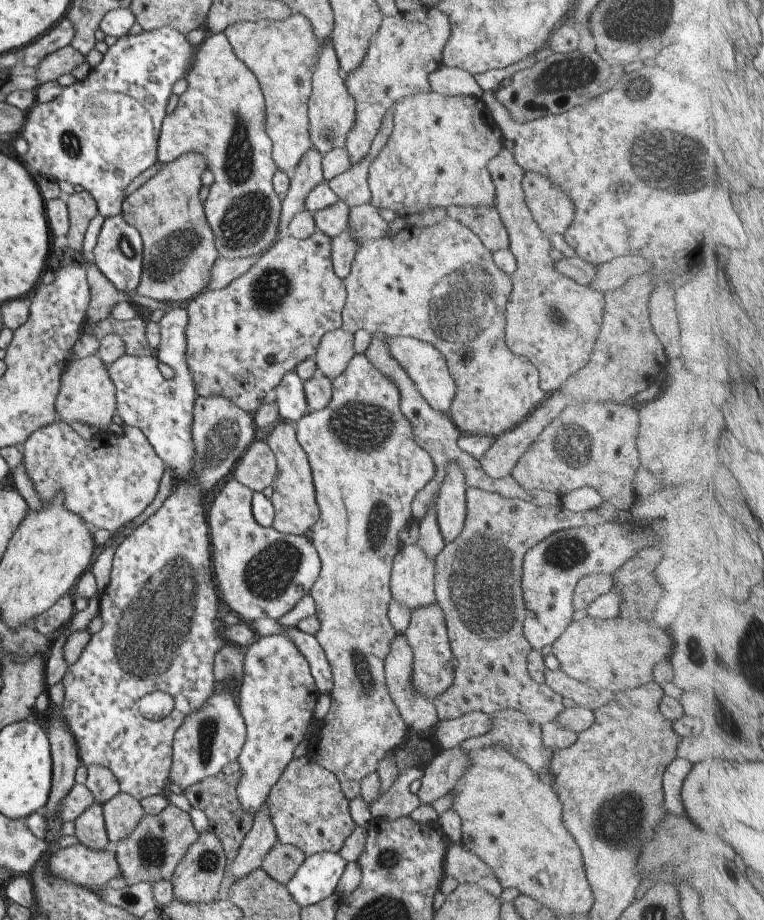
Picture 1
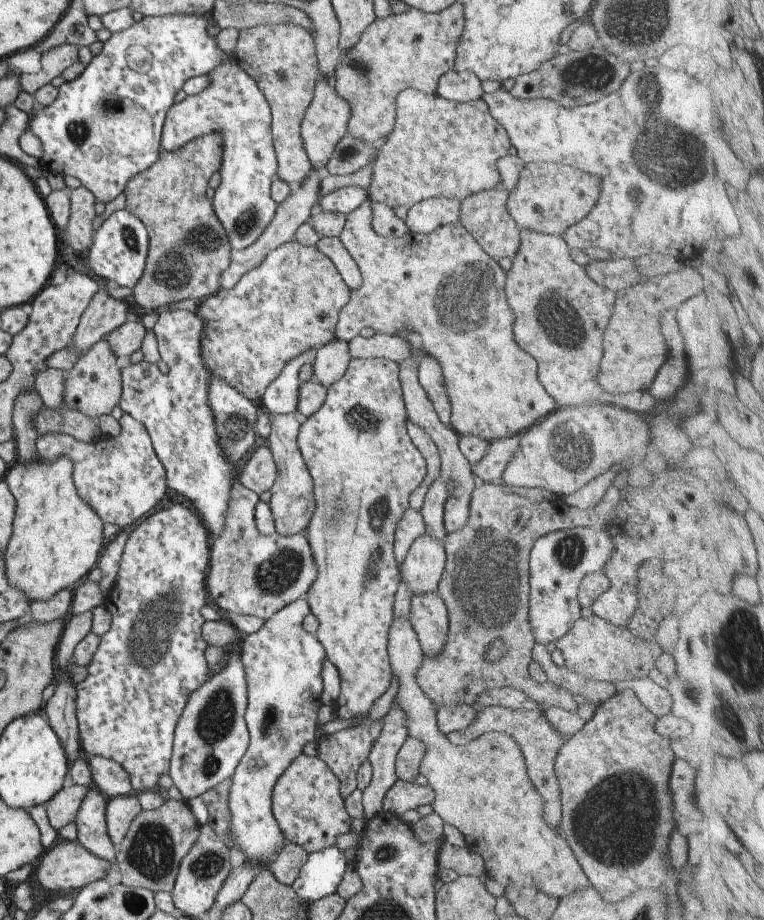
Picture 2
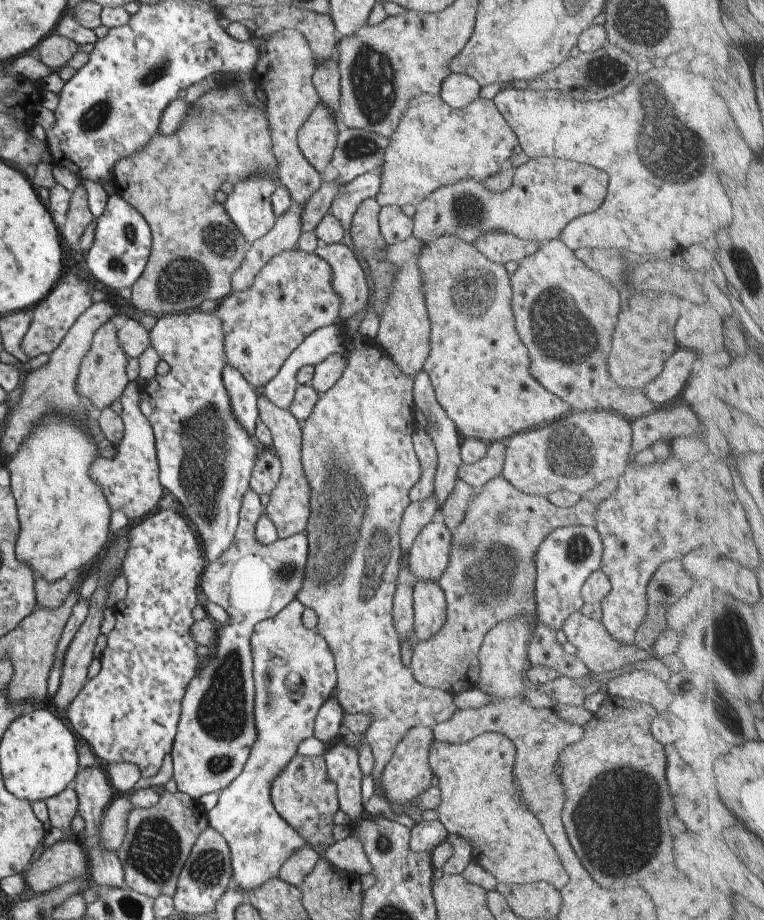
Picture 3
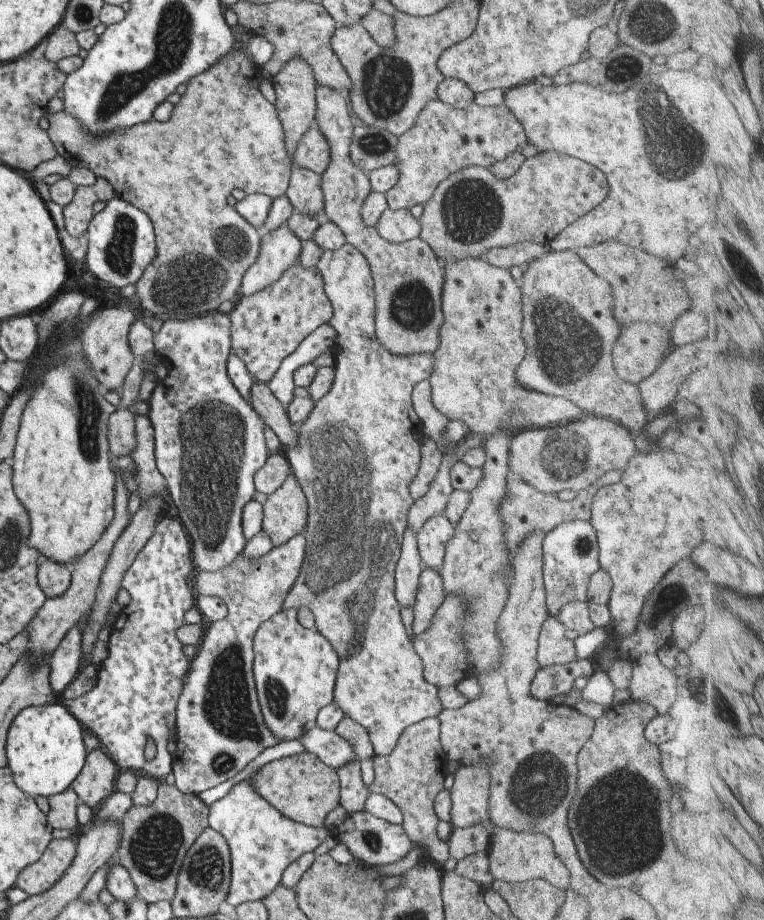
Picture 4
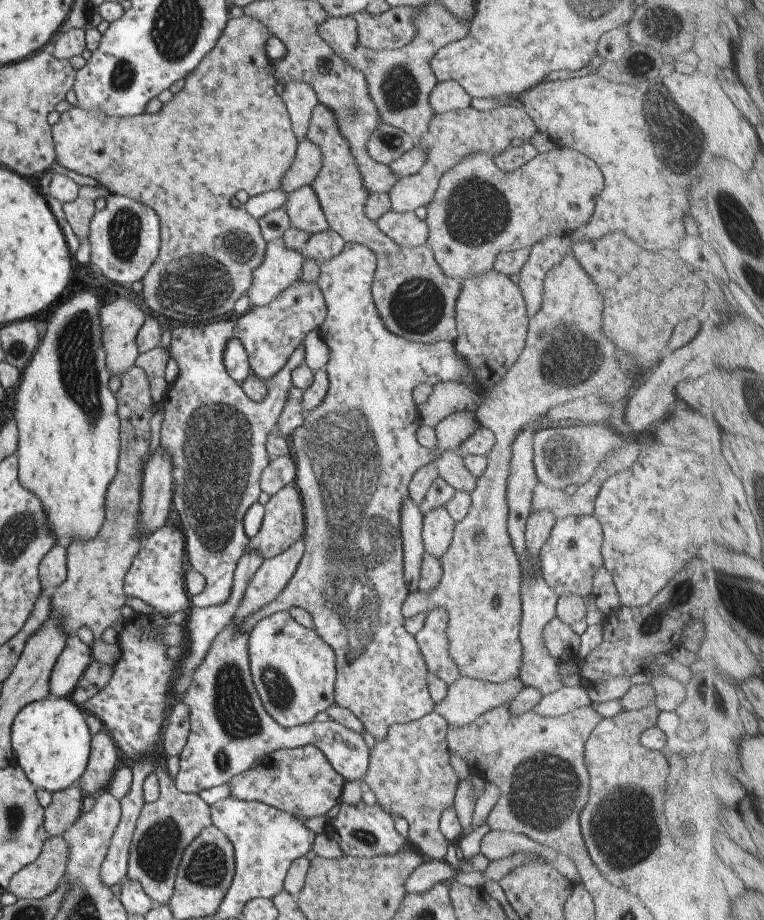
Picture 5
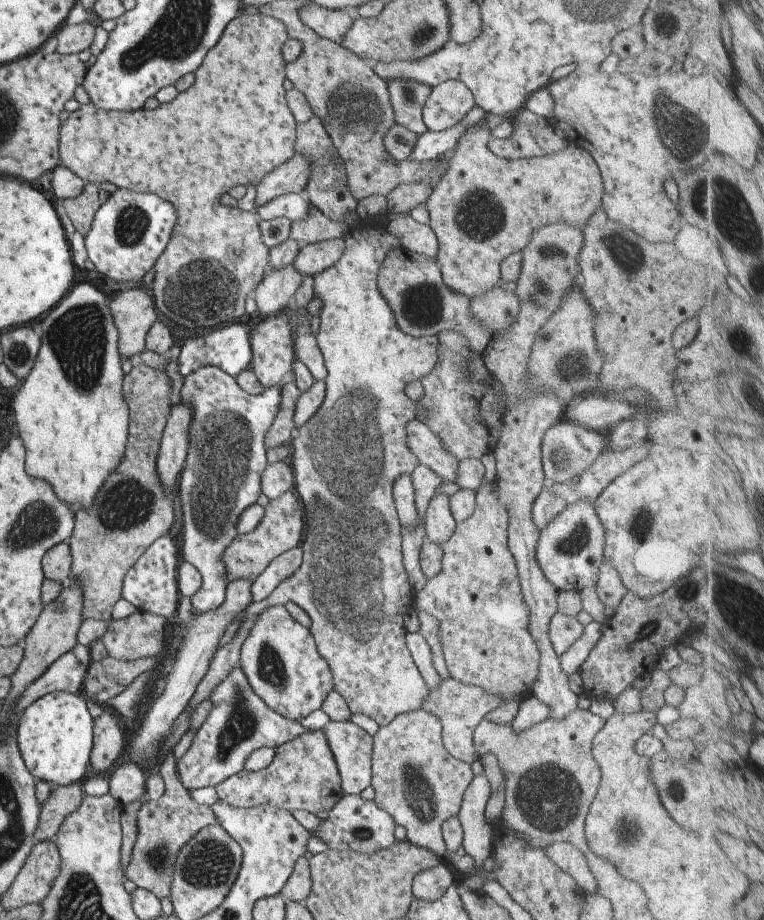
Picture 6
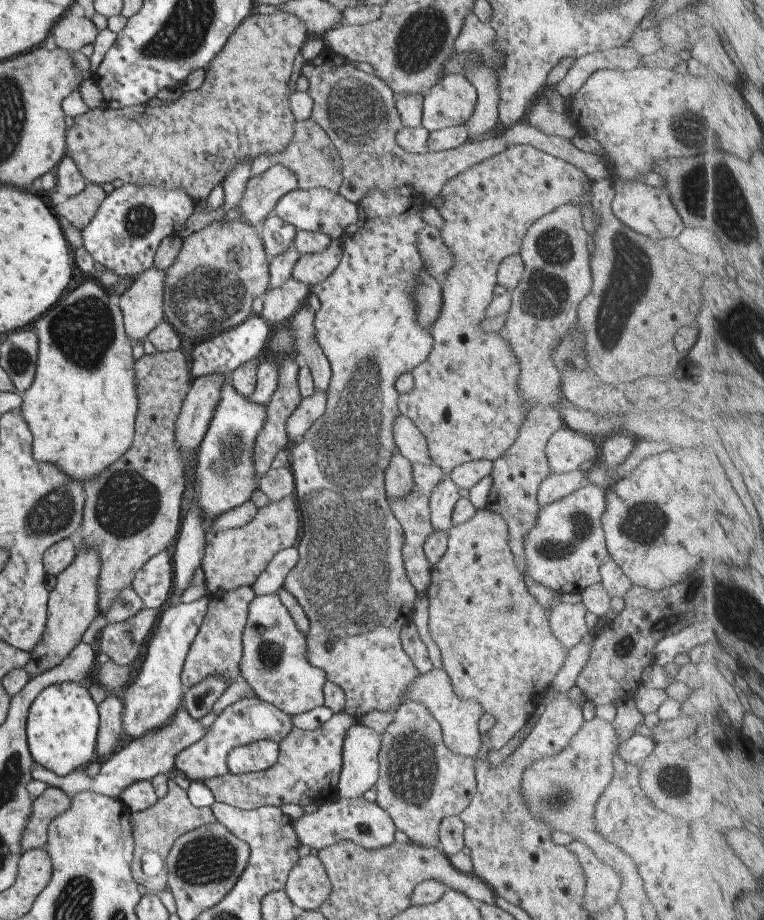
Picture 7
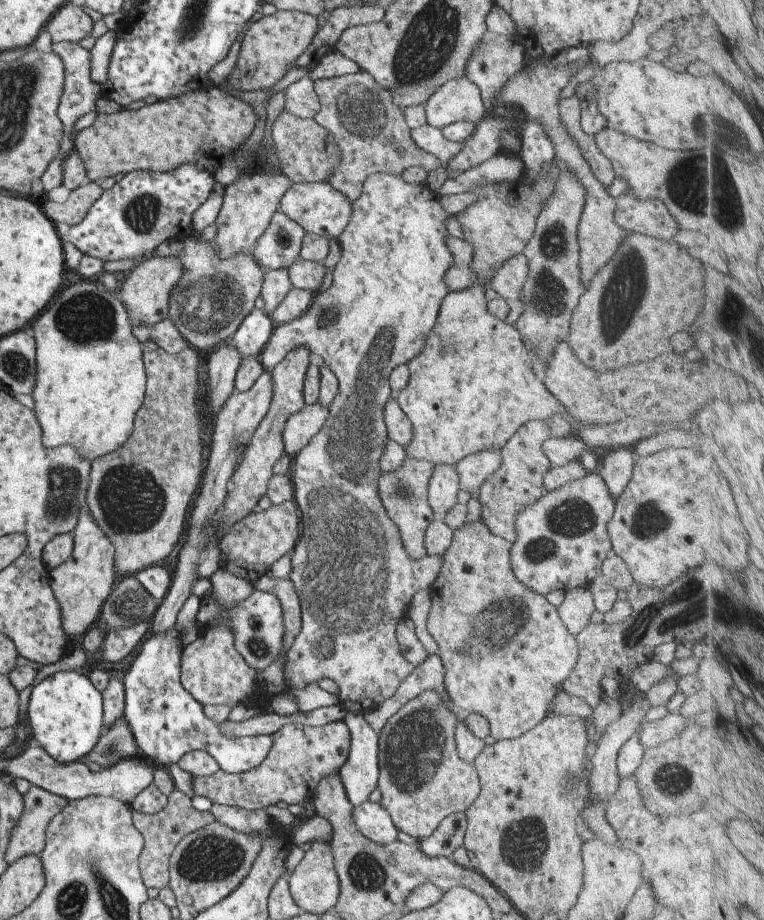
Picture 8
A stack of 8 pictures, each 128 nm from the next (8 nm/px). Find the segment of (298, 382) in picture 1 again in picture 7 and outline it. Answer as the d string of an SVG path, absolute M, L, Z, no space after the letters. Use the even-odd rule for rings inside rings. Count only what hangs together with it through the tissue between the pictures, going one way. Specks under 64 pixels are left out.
M229 377L224 378L224 386L220 390L220 404L210 420L210 426L198 444L196 458L194 500L198 500L204 512L206 536L210 536L208 527L216 516L241 506L250 500L252 492L259 489L259 479L254 468L254 445L258 432L266 422L266 405L254 402L236 392ZM203 591L198 600L171 605L163 612L162 618L148 642L146 656L144 656L144 662L140 666L136 680L131 681L123 689L124 731L130 738L138 738L152 730L160 730L176 716L176 712L182 706L185 706L186 688L182 684L181 674L188 649L204 620L209 597L210 594Z

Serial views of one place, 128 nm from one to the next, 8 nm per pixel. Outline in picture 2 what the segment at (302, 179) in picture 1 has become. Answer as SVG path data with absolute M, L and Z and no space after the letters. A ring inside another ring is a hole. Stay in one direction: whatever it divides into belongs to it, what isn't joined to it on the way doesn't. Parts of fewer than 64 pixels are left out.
M312 168L312 173L308 172L308 176L294 186L292 192L284 202L277 205L277 211L274 218L270 221L270 224L266 227L266 230L262 233L262 236L248 248L244 250L231 250L230 254L230 266L220 274L220 288L230 289L234 288L238 284L241 276L254 270L262 261L272 252L275 248L286 244L294 240L296 230L299 226L302 226L304 222L308 221L310 214L312 214L312 206L319 200L320 194L320 176L316 168Z

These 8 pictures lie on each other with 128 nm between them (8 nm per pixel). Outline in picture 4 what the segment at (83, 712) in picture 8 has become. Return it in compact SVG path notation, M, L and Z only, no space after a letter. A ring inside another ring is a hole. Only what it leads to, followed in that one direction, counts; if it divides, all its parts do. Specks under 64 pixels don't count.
M50 702L21 710L10 725L5 746L14 784L33 797L64 792L84 768L87 754L83 732L83 726L62 704Z

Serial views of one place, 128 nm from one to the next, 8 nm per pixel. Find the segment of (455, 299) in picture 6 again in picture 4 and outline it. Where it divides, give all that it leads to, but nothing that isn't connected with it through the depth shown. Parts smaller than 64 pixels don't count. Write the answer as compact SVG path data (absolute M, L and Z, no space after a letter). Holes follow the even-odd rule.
M316 86L316 116L314 123L330 146L330 162L321 174L325 215L334 222L351 244L370 265L375 296L375 333L378 342L394 356L414 356L433 353L440 344L442 290L446 282L444 268L435 252L420 238L396 244L384 240L378 231L366 226L360 218L362 204L372 192L368 175L350 158L350 142L356 120L350 113L347 94L326 86Z

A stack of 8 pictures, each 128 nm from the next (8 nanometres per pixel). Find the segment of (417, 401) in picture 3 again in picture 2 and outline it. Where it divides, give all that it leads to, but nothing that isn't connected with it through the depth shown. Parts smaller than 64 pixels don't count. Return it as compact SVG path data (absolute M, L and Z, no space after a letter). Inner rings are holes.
M376 333L371 338L363 338L360 335L357 335L352 340L349 340L349 352L352 358L391 358L393 361L398 361L401 358L414 358L414 356L420 356L420 362L418 362L418 378L419 383L422 385L426 396L432 402L435 411L438 414L438 418L446 424L450 425L451 422L451 406L448 400L448 392L446 392L446 384L444 384L444 374L442 374L442 368L438 364L438 360L434 360L432 356L426 354L426 352L421 351L420 349L413 349L408 346L409 342L404 341L404 337L397 337L394 335ZM439 476L438 480L432 483L432 486L426 493L420 510L424 519L424 526L426 527L425 533L430 538L440 540L440 544L443 545L447 535L443 521L443 508L447 498L446 482Z

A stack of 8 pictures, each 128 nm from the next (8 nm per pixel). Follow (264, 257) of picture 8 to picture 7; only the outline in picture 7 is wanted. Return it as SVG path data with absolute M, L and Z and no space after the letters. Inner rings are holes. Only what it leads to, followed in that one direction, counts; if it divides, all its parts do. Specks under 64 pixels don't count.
M270 214L260 224L260 236L264 244L265 254L271 260L274 256L280 256L293 244L297 228L288 224L282 218Z

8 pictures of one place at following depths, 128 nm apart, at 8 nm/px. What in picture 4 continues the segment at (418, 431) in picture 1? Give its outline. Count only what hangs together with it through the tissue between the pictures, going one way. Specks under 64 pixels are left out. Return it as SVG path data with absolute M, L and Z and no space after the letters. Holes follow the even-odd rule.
M426 435L420 442L420 466L416 478L412 480L409 486L410 496L415 501L422 498L430 490L430 485L438 474L440 462L442 462L443 453L438 450L437 444Z

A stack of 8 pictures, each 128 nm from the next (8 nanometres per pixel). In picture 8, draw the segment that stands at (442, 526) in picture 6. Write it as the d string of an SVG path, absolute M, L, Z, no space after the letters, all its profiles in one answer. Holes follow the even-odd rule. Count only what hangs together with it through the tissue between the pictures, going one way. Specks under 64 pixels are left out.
M435 464L428 492L435 520L444 520L445 515L458 504L460 491L456 464Z

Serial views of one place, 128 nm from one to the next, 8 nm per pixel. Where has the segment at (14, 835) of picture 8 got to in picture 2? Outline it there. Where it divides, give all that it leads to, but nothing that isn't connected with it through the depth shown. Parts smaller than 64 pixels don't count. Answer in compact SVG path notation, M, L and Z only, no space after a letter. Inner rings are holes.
M67 783L56 793L52 800L46 803L44 807L54 830L59 831L66 824L75 822L80 805L90 789L90 787Z

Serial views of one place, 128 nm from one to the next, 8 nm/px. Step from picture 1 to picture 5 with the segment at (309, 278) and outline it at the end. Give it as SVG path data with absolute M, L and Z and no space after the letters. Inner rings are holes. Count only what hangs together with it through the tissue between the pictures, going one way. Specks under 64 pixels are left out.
M301 277L294 280L284 292L280 292L270 304L253 306L251 310L235 319L235 337L242 342L248 354L251 372L262 380L278 374L292 352L303 344L308 333L317 330L327 315L327 306L317 282L304 282Z

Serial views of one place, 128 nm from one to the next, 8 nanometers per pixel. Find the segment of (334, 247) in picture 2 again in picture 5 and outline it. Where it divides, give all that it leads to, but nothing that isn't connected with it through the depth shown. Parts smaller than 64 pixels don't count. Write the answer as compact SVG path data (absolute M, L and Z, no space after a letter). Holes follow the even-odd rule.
M352 243L345 244L344 250L342 250L338 256L330 258L330 260L326 260L320 265L320 276L318 276L317 284L320 290L322 290L322 294L324 294L327 315L319 331L328 346L328 350L330 350L330 360L328 360L328 363L324 367L329 378L329 389L325 399L322 400L314 410L311 410L305 415L304 425L296 429L292 436L289 437L292 457L296 465L296 478L294 484L301 494L305 508L305 534L302 538L305 542L305 551L296 572L293 574L290 582L286 584L286 588L278 594L278 598L276 598L274 602L270 602L268 606L264 606L262 610L258 610L256 614L244 618L242 624L236 626L236 632L250 632L262 618L277 612L289 611L290 608L303 608L306 612L309 612L312 615L314 629L318 633L318 636L320 636L336 654L337 677L335 682L335 703L338 704L338 706L342 706L342 708L346 708L346 710L350 710L375 740L386 740L386 732L390 730L391 726L394 726L394 724L405 725L408 724L410 720L420 720L420 718L424 718L424 716L428 716L428 714L432 713L435 707L435 703L430 696L427 686L426 676L428 676L429 670L425 664L424 656L416 642L415 635L410 634L406 630L405 618L402 616L402 612L400 612L402 604L409 595L408 588L406 588L406 584L404 584L404 572L402 572L403 540L400 528L400 510L402 510L402 504L410 499L409 484L414 473L422 468L422 466L433 462L440 454L456 450L462 442L470 438L470 436L478 430L480 423L473 412L455 412L450 414L450 416L446 416L444 420L436 424L435 431L438 446L436 446L434 450L428 450L428 448L424 448L424 446L418 442L416 431L420 428L421 421L419 420L417 406L413 399L414 388L420 383L434 385L436 382L446 382L446 380L454 380L454 382L462 382L462 384L474 386L478 378L476 378L476 370L474 370L472 366L468 366L468 360L456 352L453 342L442 341L436 342L436 344L410 342L399 336L394 336L394 334L384 326L384 322L382 322L382 318L380 318L380 314L378 314L378 310L376 310L376 305L374 304L372 296L373 273L376 270L376 266L376 256L374 256L370 248L366 248L366 246L362 246L361 244Z

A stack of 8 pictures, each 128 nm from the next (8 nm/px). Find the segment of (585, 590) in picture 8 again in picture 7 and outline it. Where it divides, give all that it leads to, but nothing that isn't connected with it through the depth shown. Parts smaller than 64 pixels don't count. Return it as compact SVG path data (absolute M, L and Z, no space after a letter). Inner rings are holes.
M557 601L549 613L550 630L566 648L580 642L580 638L589 631L586 626L586 606L580 604L564 604Z

